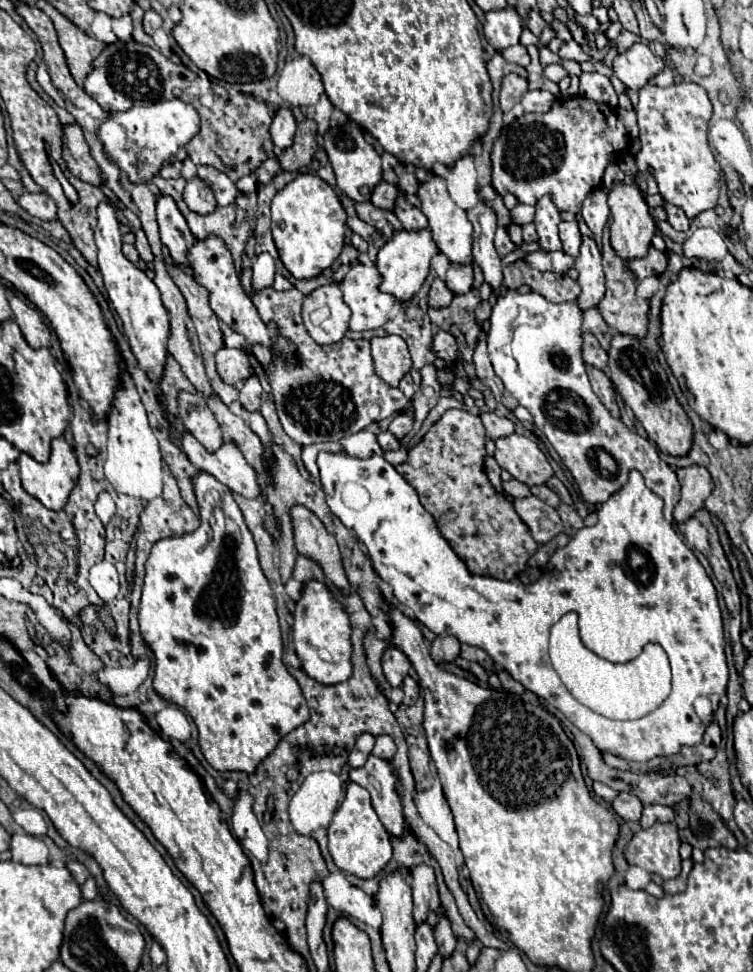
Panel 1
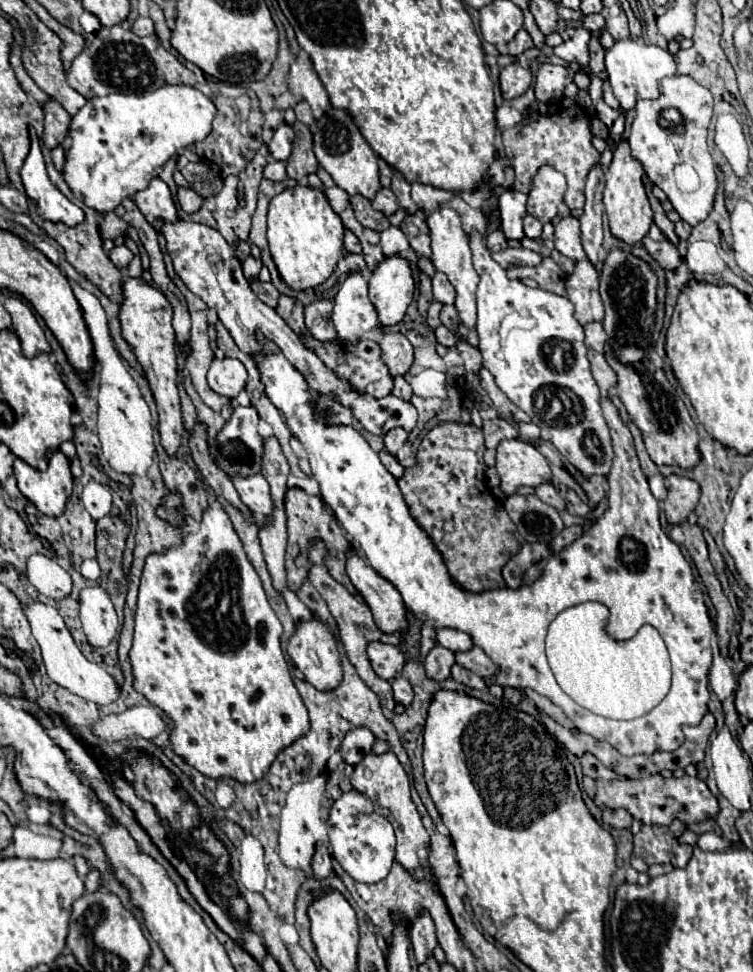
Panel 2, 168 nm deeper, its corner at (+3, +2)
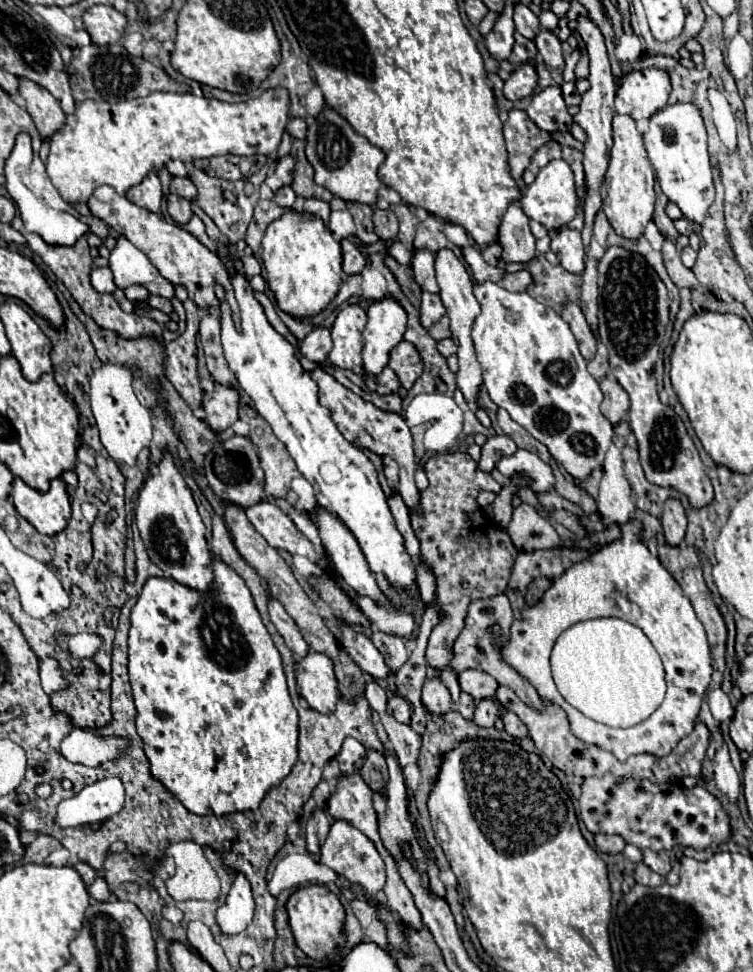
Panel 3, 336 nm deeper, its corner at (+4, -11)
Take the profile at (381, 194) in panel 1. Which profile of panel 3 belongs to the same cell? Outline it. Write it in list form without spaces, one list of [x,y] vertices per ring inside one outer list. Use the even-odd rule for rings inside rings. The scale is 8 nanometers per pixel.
[[[374,208],[374,232],[384,242],[394,242],[398,234],[398,220],[392,210]]]

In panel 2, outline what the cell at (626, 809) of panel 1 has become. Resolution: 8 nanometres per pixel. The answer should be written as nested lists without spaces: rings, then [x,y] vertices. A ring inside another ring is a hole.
[[[603,809],[603,821],[611,827],[625,829],[625,827],[631,827],[633,817],[627,809]]]

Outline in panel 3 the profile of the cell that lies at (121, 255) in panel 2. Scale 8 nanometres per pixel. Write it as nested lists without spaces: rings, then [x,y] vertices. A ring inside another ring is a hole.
[[[92,268],[90,272],[90,282],[94,286],[96,292],[100,294],[112,294],[116,290],[114,282],[112,282],[112,272],[110,268]]]

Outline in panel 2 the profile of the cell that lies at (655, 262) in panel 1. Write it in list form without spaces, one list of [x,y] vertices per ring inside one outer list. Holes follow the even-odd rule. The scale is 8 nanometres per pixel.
[[[645,237],[641,243],[643,243],[645,251],[647,251],[663,269],[671,271],[671,269],[675,269],[675,267],[681,263],[681,255],[679,255],[677,247],[675,247],[673,243],[669,243],[667,239],[663,239],[663,241],[657,243],[657,241],[651,241],[649,237]]]

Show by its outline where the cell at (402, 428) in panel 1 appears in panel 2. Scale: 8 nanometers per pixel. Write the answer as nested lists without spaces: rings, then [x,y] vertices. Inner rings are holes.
[[[397,427],[397,429],[389,429],[389,433],[385,433],[385,449],[395,455],[397,449],[407,441],[407,431]]]

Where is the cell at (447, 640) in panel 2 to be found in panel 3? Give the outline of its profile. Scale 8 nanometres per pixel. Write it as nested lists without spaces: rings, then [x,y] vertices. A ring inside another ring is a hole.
[[[498,594],[498,596],[486,598],[486,600],[474,600],[470,604],[468,616],[466,616],[466,626],[454,644],[454,656],[452,656],[450,668],[442,670],[442,674],[440,674],[440,680],[446,684],[446,688],[452,694],[454,694],[454,684],[458,684],[458,674],[468,668],[478,668],[478,670],[488,672],[492,678],[496,678],[498,684],[512,688],[518,694],[518,698],[522,702],[526,702],[528,706],[540,708],[540,696],[536,694],[534,686],[524,676],[516,674],[516,670],[512,666],[508,666],[502,658],[502,646],[508,640],[508,632],[510,632],[512,622],[514,622],[514,616],[512,616],[512,608],[510,608],[506,594]],[[492,626],[500,626],[500,634],[496,634],[492,630]]]

